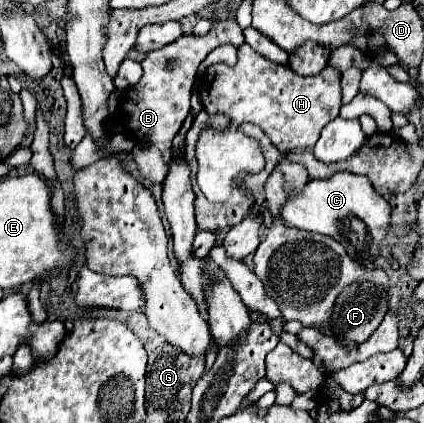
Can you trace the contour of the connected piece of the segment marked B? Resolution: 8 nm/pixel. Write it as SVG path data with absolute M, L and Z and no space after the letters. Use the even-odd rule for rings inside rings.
M217 20L205 36L187 34L167 44L165 48L149 52L145 60L141 62L143 66L141 80L125 92L125 98L121 102L125 132L133 134L135 142L141 146L153 146L165 140L173 140L183 120L189 114L189 98L191 98L191 90L195 84L197 66L205 60L205 56L213 48L221 44L233 44L235 48L239 48L243 42L245 42L243 30L239 28L235 20ZM169 60L175 60L175 70L165 70L165 64Z

